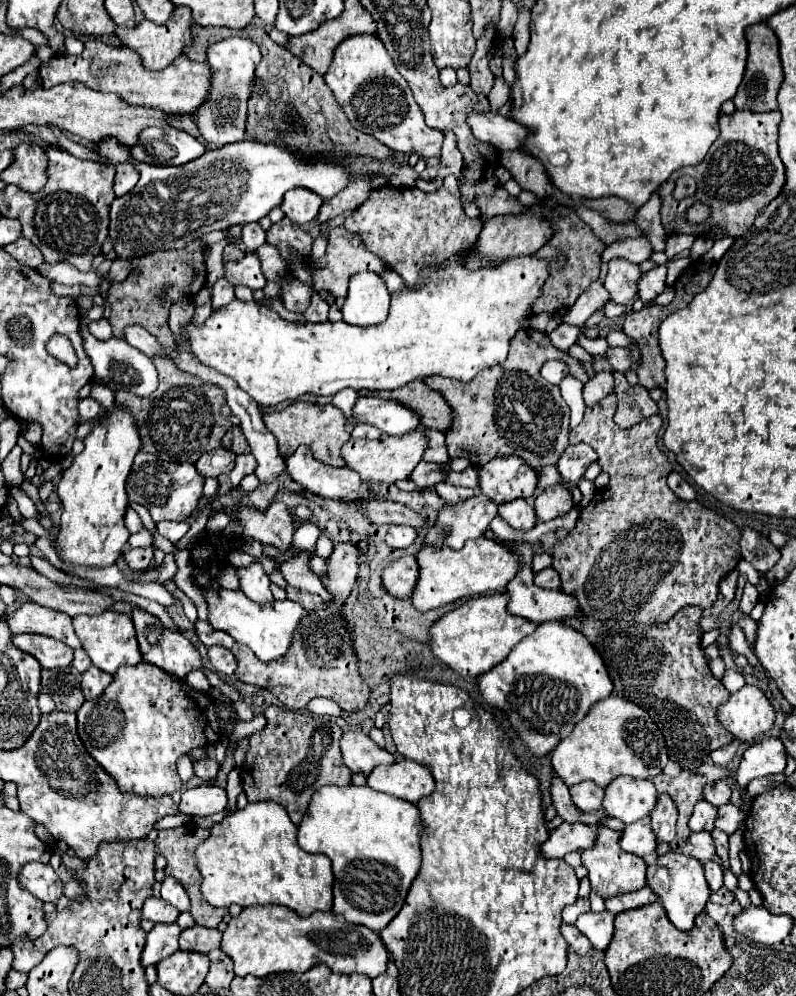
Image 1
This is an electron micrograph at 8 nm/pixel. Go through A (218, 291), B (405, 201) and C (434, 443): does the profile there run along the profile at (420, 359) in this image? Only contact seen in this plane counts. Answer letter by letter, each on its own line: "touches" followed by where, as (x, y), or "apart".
A: touches (224, 305)
B: touches (435, 266)
C: apart

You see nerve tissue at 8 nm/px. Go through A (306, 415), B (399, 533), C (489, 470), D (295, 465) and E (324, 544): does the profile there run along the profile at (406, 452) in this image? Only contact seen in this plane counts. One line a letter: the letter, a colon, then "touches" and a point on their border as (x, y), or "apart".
A: touches (340, 453)
B: apart
C: apart
D: touches (358, 475)
E: apart

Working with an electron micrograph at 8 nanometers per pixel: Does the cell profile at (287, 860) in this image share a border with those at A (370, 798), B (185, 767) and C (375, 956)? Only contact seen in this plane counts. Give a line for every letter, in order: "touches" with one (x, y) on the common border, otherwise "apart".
A: touches (322, 854)
B: apart
C: touches (288, 908)

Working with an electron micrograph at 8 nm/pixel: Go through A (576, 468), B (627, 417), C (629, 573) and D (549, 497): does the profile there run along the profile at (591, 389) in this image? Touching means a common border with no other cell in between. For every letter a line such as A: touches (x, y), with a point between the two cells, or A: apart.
A: apart
B: touches (613, 381)
C: touches (600, 401)
D: apart

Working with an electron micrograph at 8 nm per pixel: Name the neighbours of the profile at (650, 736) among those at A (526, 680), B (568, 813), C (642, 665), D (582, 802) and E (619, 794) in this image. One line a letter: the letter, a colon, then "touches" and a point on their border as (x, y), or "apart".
A: touches (578, 722)
B: touches (561, 779)
C: touches (650, 718)
D: touches (587, 780)
E: touches (627, 775)

